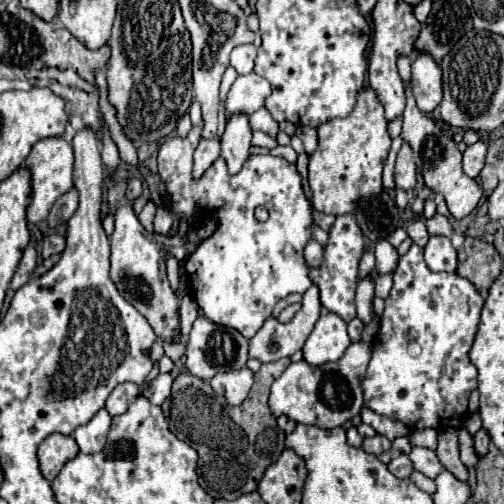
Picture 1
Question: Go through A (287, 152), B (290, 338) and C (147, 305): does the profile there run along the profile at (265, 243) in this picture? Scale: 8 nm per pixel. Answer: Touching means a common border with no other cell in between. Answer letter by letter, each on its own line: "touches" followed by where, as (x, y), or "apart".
A: touches (282, 157)
B: touches (259, 328)
C: touches (202, 239)

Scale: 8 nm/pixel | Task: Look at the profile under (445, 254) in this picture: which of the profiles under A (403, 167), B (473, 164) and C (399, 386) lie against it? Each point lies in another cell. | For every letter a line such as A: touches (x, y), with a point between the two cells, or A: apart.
A: apart
B: apart
C: touches (429, 267)

